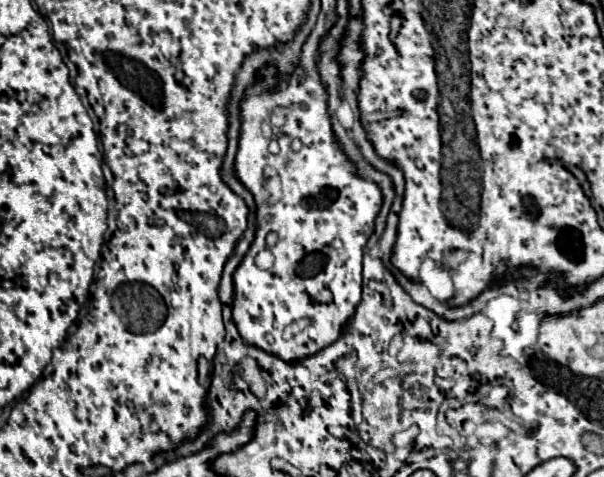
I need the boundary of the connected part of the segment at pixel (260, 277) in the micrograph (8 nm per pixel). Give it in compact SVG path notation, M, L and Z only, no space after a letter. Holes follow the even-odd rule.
M308 38L304 48L302 48L302 60L296 72L292 74L288 88L286 90L272 90L276 86L276 70L266 68L262 70L262 78L256 86L246 90L244 102L242 102L242 132L240 132L240 144L238 144L238 154L236 154L236 174L248 190L252 190L256 204L258 204L258 232L256 240L250 246L244 262L238 266L234 274L234 308L232 308L232 318L238 326L240 336L244 342L258 346L270 354L276 354L284 358L286 362L306 358L308 354L316 354L324 346L332 344L344 326L348 318L354 314L356 304L360 302L362 294L362 254L368 238L372 236L374 230L374 220L382 208L382 192L380 186L372 180L362 178L356 172L354 162L346 156L342 146L336 142L336 136L332 132L330 124L330 114L328 114L328 92L326 84L320 78L318 70L318 58L320 58L320 38ZM274 108L286 108L286 124L276 128L270 124L270 116ZM262 124L270 124L270 138L264 136ZM300 138L302 140L302 150L294 152L292 150L292 140ZM270 142L278 142L280 152L272 154L268 150ZM272 166L278 170L278 176L282 180L282 200L276 204L270 204L268 192L264 188L266 178L264 178L264 168ZM268 232L274 232L278 236L278 242L272 246L274 254L274 266L270 270L260 270L254 264L254 258L260 250L266 248L266 236ZM326 288L330 290L330 300L328 302L318 302L318 292ZM308 318L310 324L296 334L294 338L286 340L284 328L296 320ZM266 334L274 336L274 342L266 340Z

